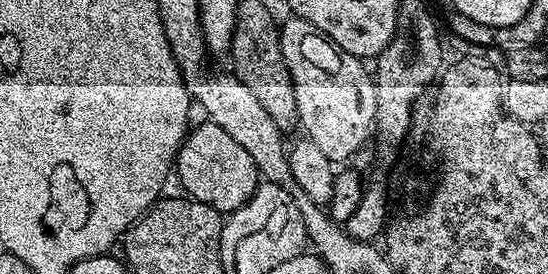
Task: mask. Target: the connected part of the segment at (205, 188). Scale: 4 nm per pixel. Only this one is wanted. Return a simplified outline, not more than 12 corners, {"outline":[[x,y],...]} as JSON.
{"outline":[[203,120],[174,173],[186,197],[226,216],[261,184],[248,152]]}

